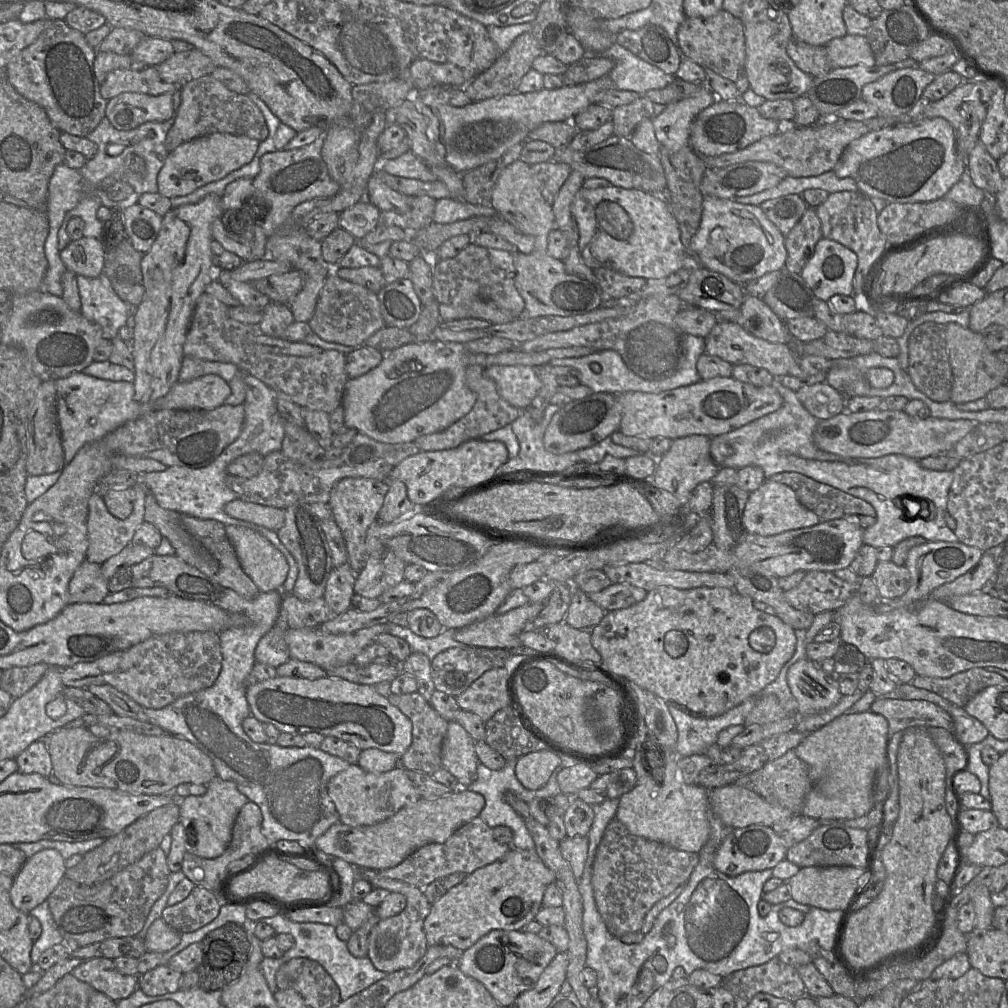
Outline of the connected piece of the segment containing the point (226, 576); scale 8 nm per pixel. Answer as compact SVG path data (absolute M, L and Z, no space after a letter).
M148 492L145 499L144 522L154 525L175 550L175 555L187 564L197 568L223 588L228 588L246 599L253 599L259 593L258 587L244 572L234 547L229 541L225 525L211 519L199 519L159 506L155 497Z

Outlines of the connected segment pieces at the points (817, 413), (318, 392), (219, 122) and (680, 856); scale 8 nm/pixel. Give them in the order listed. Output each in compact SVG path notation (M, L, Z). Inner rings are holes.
M825 383L803 385L796 391L798 400L817 420L832 418L845 409L846 397Z
M202 293L199 297L192 320L183 344L184 356L235 364L242 372L253 375L275 391L282 391L290 399L311 410L320 410L331 414L342 403L346 383L349 379L346 371L346 355L338 350L326 349L321 353L309 356L293 356L278 354L264 349L264 346L255 343L255 337L262 334L258 324L244 324L228 315L229 306L217 298Z
M211 74L184 84L180 87L180 93L181 103L164 142L167 152L173 151L184 142L212 133L245 135L259 142L264 141L269 135L262 112L248 95L229 90Z
M614 818L608 824L598 845L591 879L596 907L609 933L620 938L626 933L641 931L649 910L659 900L673 893L681 885L685 885L698 863L698 853L677 850L668 845L635 836Z

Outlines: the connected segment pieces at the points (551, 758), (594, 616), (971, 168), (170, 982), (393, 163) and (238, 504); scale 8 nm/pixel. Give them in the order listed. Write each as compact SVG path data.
M548 749L537 750L517 759L515 775L526 789L536 790L547 783L559 765L557 754Z
M575 589L564 622L576 629L592 629L600 623L606 611L591 601L584 591Z
M980 140L969 155L967 174L974 185L984 190L988 196L995 196L1004 181L997 160L988 153Z
M158 965L144 974L138 975L138 988L149 996L174 993L179 990L182 973L168 965Z
M411 150L392 159L381 159L379 155L378 169L382 169L395 176L417 179L424 182L431 182L437 179Z
M235 499L225 506L225 512L236 519L248 521L277 532L284 524L285 509Z

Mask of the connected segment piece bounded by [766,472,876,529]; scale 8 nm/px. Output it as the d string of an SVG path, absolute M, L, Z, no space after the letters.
M781 472L774 474L766 480L778 482L790 487L794 491L799 503L807 510L814 512L820 522L846 519L859 524L863 529L872 526L876 522L876 510L867 501L830 485L815 481L803 474L797 472Z

